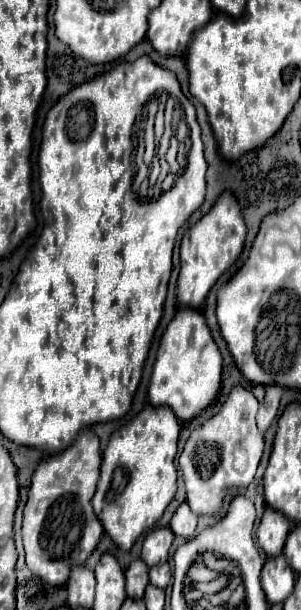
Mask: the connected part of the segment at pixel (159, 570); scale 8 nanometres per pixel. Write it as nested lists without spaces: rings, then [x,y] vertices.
[[[169,563],[153,565],[149,569],[149,581],[151,581],[151,585],[165,589],[169,585],[169,581],[171,581],[171,567],[169,567]]]

